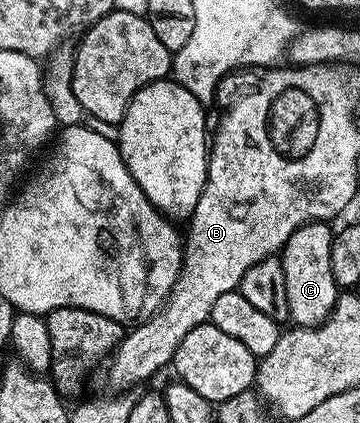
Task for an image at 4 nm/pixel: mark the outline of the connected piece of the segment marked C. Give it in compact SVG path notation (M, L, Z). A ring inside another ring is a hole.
M309 222L300 226L287 240L279 255L287 276L289 317L299 326L317 326L326 322L335 308L339 287L331 270L331 244L335 233L329 222Z

